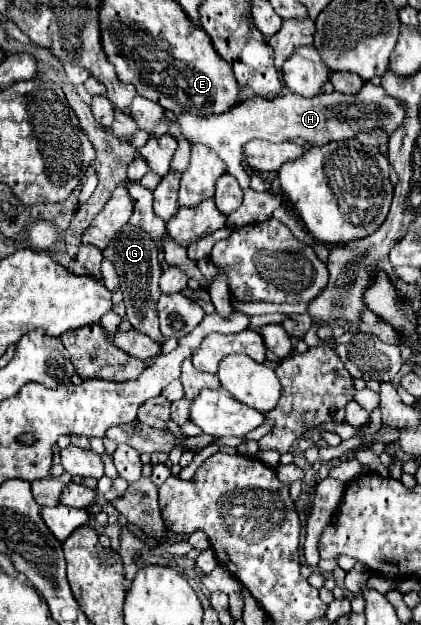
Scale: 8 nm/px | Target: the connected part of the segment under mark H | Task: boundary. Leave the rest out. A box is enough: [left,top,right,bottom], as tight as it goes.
[177,83,405,225]

